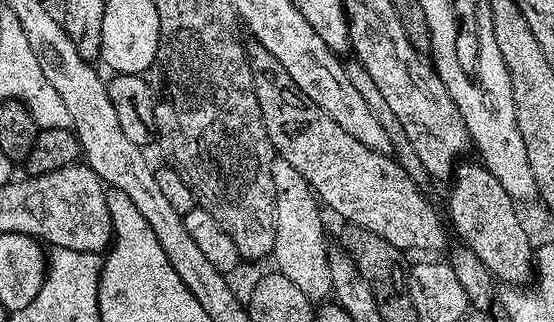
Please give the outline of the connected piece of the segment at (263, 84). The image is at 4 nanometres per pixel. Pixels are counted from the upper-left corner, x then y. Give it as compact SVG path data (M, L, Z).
M251 41L246 44L246 49L247 58L251 61L251 76L257 105L261 105L261 117L265 121L265 133L269 133L269 141L275 147L276 156L289 161L289 165L293 165L293 169L297 169L297 173L305 177L305 181L315 192L320 204L326 210L328 207L329 210L336 211L341 218L347 219L343 221L350 226L369 229L369 233L377 233L377 237L385 237L389 245L404 253L445 250L447 231L449 235L448 224L441 211L439 216L438 209L423 196L422 189L411 180L414 179L412 172L403 169L397 159L390 154L375 152L368 146L361 145L352 134L345 133L345 130L341 129L325 110L319 109L293 83L281 62L277 61L265 46Z

